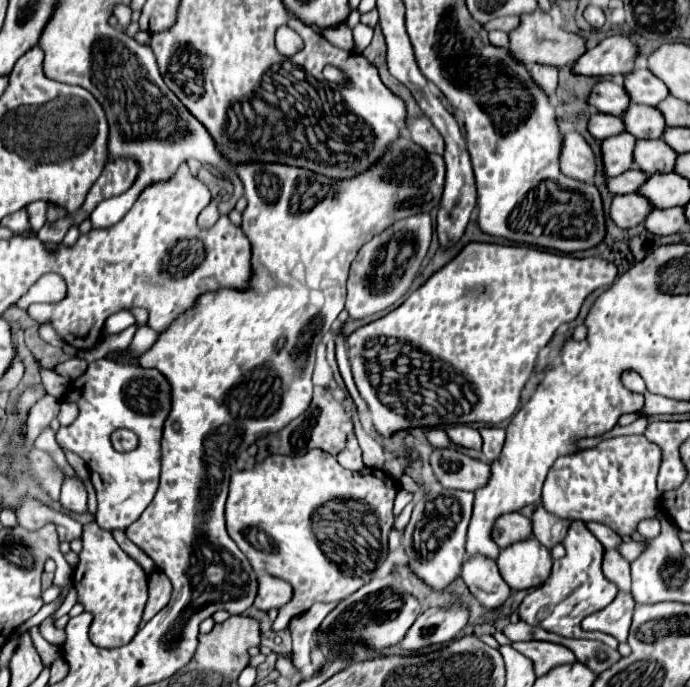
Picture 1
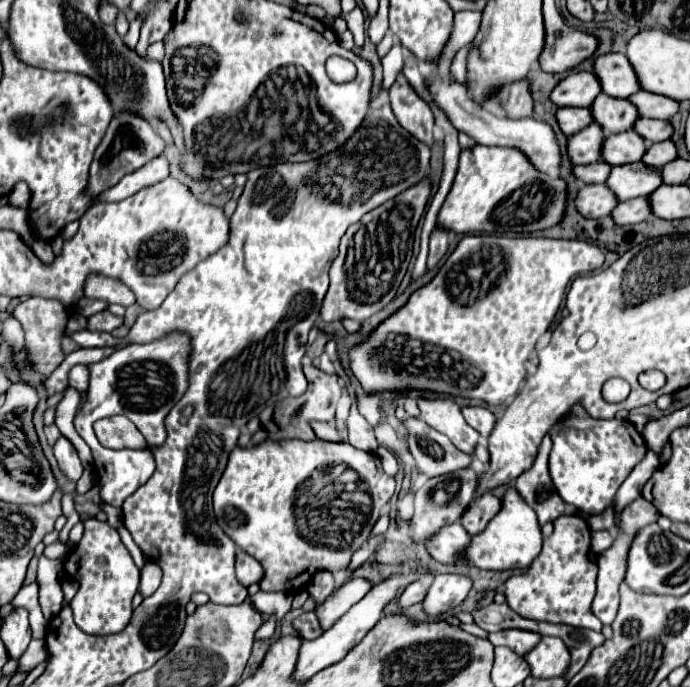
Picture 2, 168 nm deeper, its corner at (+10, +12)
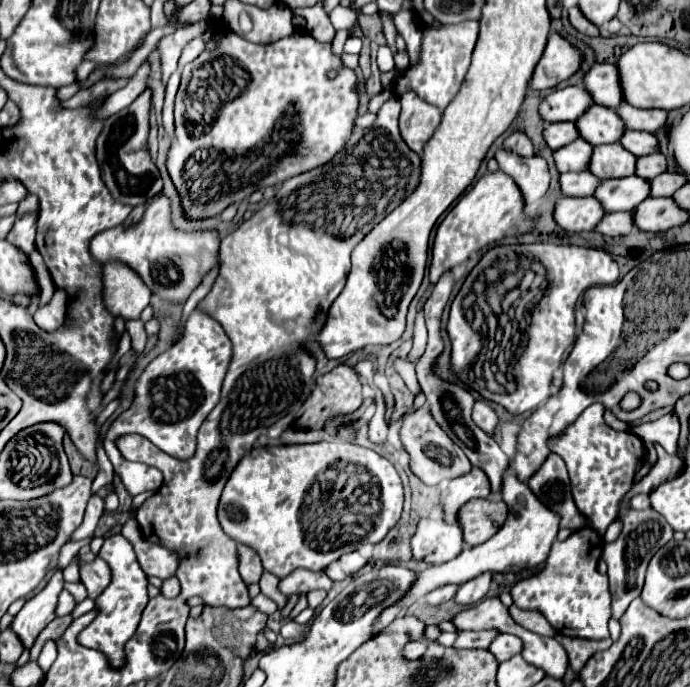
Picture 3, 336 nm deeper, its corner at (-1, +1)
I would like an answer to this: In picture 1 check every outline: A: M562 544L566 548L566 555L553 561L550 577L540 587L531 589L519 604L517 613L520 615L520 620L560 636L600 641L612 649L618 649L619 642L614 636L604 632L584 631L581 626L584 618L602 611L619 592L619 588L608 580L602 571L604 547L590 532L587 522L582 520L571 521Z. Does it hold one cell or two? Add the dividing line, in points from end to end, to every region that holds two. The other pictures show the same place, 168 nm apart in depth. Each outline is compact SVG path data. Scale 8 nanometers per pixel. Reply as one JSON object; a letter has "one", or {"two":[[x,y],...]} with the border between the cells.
{"A":"one"}

